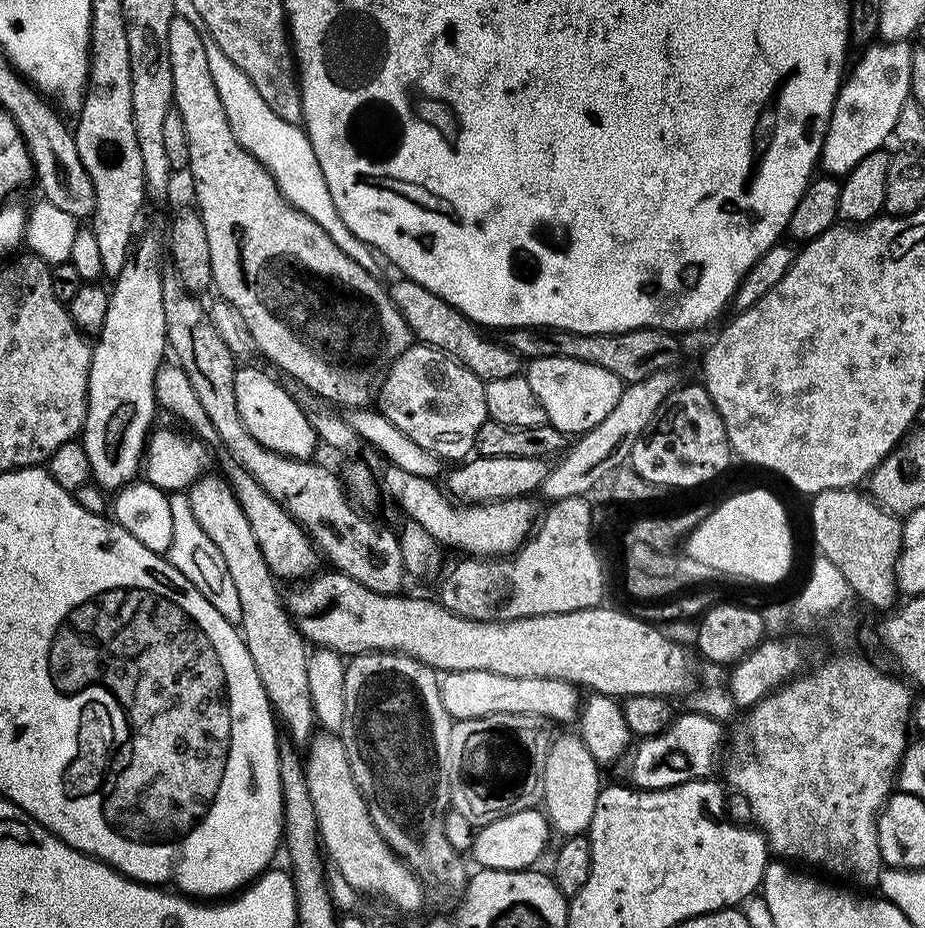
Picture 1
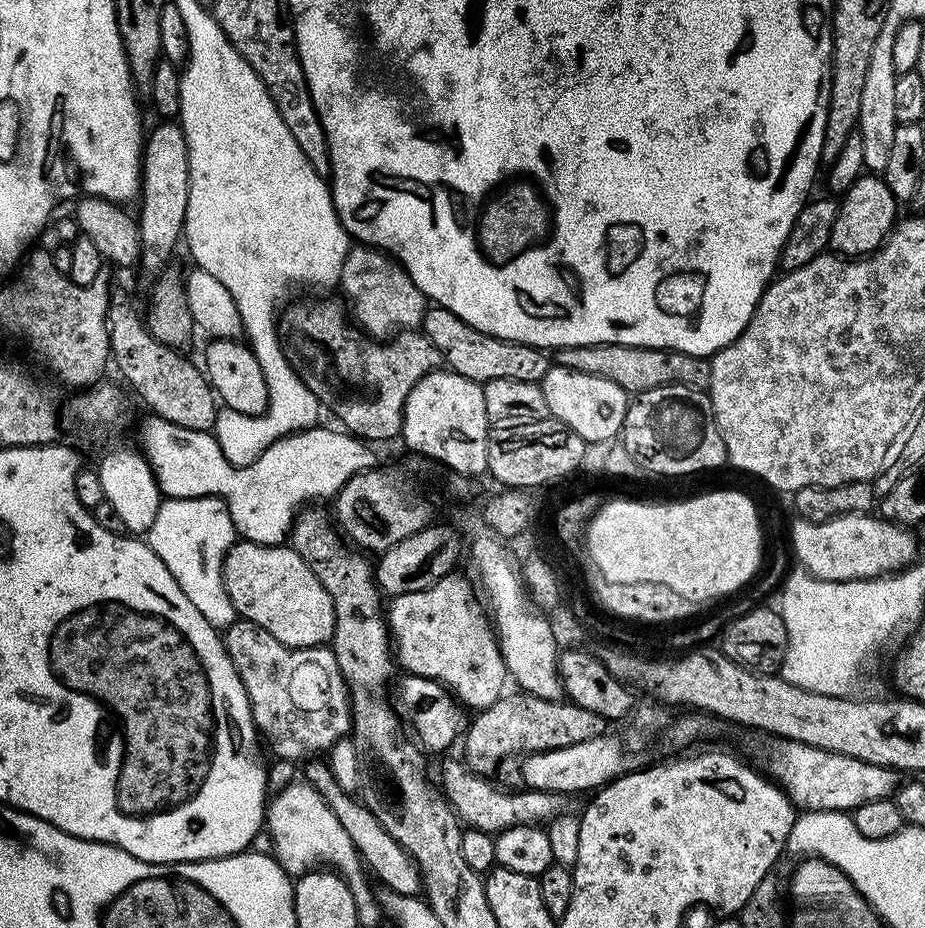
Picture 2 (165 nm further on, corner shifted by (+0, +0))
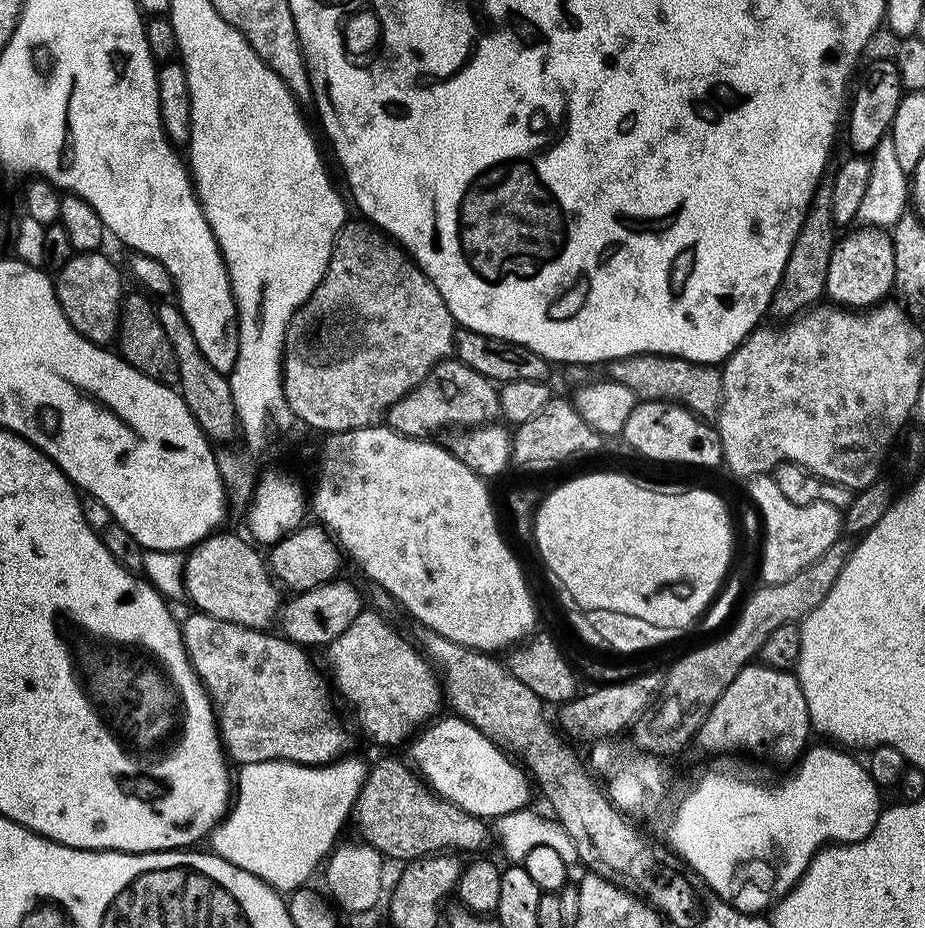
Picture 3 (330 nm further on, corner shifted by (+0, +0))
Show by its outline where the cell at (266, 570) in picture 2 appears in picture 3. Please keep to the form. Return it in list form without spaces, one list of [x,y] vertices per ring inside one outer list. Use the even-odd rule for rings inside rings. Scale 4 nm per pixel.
[[[217,530],[200,543],[192,545],[190,551],[184,556],[184,596],[192,599],[195,611],[205,612],[214,618],[222,618],[222,622],[234,622],[247,628],[269,627],[268,623],[275,621],[280,615],[282,588],[268,570],[265,557],[260,556],[251,548],[253,545],[247,539],[235,536],[232,532]]]

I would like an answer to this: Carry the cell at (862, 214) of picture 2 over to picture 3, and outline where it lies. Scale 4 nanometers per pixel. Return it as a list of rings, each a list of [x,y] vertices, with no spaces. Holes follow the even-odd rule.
[[[856,226],[848,231],[852,230],[837,239],[830,254],[830,267],[826,270],[826,296],[833,305],[863,310],[881,303],[887,297],[884,295],[896,287],[894,246],[891,235],[883,228]]]

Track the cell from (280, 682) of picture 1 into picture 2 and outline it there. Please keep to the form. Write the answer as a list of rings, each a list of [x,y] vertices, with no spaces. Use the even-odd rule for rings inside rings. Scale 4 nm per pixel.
[[[312,762],[308,766],[309,777],[307,776],[307,779],[313,788],[318,789],[324,795],[324,801],[328,803],[330,810],[334,810],[338,822],[342,822],[342,830],[346,830],[353,849],[357,853],[360,851],[361,858],[368,863],[367,871],[369,873],[372,871],[389,888],[389,893],[398,896],[417,895],[422,888],[420,868],[412,861],[407,850],[398,846],[398,842],[394,842],[394,838],[390,838],[390,834],[386,834],[382,822],[378,822],[378,818],[374,818],[374,814],[363,802],[344,792],[342,786],[338,786],[338,782],[334,782],[332,771],[328,769],[327,763]]]

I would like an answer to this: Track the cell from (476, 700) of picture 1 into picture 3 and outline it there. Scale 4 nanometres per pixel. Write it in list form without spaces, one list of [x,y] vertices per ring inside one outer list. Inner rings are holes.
[[[195,610],[189,612],[188,617],[183,617],[180,626],[184,649],[190,658],[192,668],[198,674],[200,681],[204,683],[204,688],[208,691],[208,696],[212,700],[212,708],[216,712],[216,726],[220,733],[220,743],[224,745],[225,757],[233,765],[243,766],[245,764],[253,764],[254,762],[274,762],[275,760],[285,760],[291,764],[330,764],[334,760],[341,759],[347,753],[344,751],[348,748],[348,732],[344,729],[343,722],[336,717],[335,710],[332,709],[332,700],[328,697],[328,688],[330,692],[329,681],[326,679],[323,671],[320,673],[316,669],[315,662],[304,653],[307,651],[301,645],[285,640],[279,634],[271,636],[271,631],[268,630],[247,628],[234,622],[222,622],[222,618],[214,618],[205,612]]]

